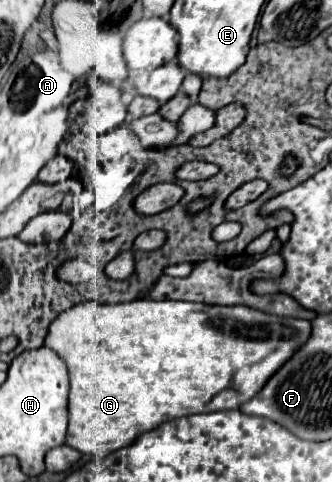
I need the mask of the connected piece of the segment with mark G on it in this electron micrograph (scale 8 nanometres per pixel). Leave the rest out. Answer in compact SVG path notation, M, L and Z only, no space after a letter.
M136 299L130 303L96 303L96 301L84 301L82 305L74 305L74 309L66 309L66 313L58 315L58 321L50 325L50 333L46 335L44 347L52 349L54 353L62 355L62 361L66 361L68 373L70 373L70 419L66 429L66 445L78 449L80 453L92 455L96 459L106 457L108 453L122 449L130 445L140 433L146 433L150 429L156 429L158 425L182 417L182 415L194 415L194 413L212 413L212 411L226 411L226 409L238 409L244 401L252 399L266 381L304 345L310 337L310 321L304 319L292 319L292 317L276 317L268 315L244 305L236 307L222 307L222 305L202 305L202 303L188 303L188 301L152 301L152 299Z

